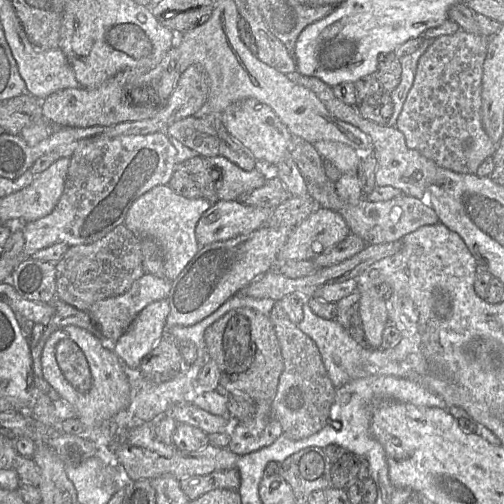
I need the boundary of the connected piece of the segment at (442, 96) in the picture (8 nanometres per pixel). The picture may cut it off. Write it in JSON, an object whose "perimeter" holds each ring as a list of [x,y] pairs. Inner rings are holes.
{"perimeter":[[[459,29],[433,41],[418,61],[414,83],[403,104],[396,127],[404,134],[406,145],[438,166],[460,174],[475,174],[480,164],[493,156],[497,145],[485,132],[481,121],[483,65],[488,38]]]}

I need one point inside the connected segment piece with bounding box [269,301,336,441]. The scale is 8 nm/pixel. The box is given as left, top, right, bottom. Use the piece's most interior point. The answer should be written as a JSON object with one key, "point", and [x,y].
{"point":[305,394]}

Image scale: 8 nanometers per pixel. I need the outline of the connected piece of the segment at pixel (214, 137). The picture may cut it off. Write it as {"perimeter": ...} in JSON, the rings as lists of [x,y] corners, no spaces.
{"perimeter":[[[190,116],[171,124],[165,133],[197,152],[198,156],[210,158],[220,155],[219,138],[210,120]]]}

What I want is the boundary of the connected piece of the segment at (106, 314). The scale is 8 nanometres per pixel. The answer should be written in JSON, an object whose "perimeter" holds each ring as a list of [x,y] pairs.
{"perimeter":[[[145,273],[125,293],[95,302],[89,309],[102,335],[116,342],[149,304],[167,299],[171,281]]]}

